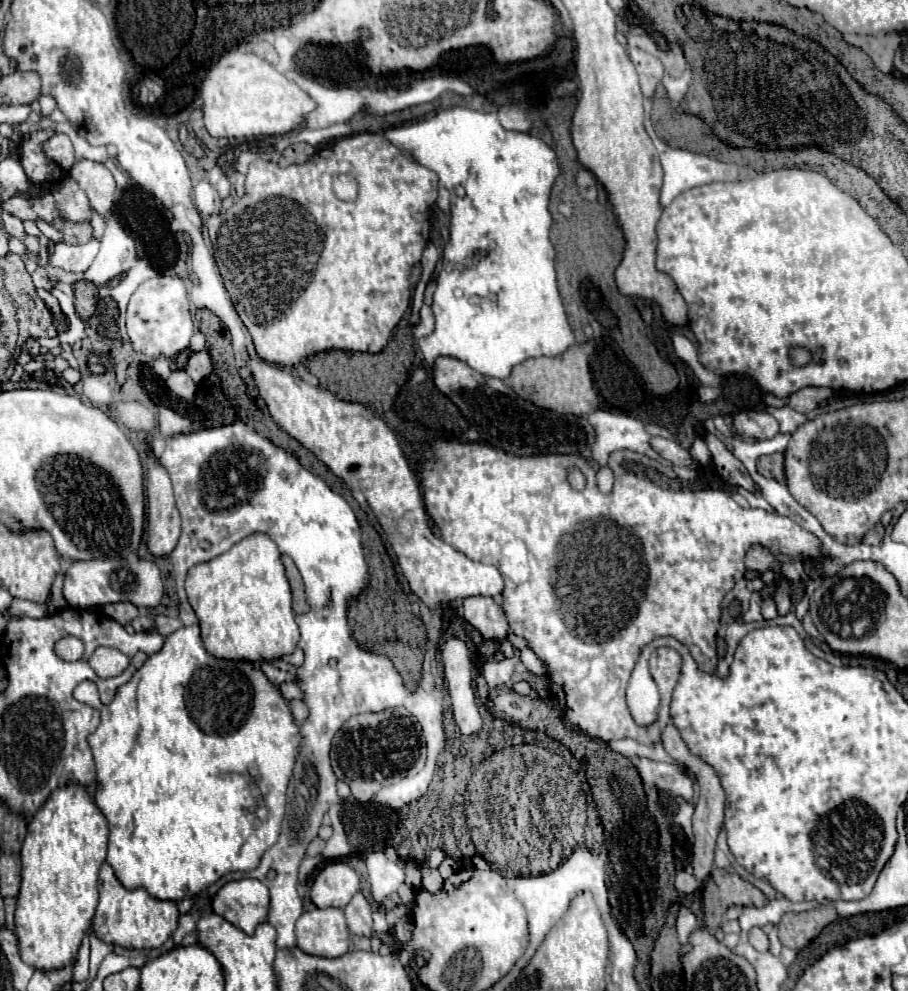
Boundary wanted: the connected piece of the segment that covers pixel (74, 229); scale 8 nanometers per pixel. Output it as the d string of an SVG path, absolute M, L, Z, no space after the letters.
M61 217L61 221L53 221L51 227L55 227L63 235L63 243L67 245L81 245L93 239L93 227L87 221L81 225L73 225L73 221L65 221L65 217Z

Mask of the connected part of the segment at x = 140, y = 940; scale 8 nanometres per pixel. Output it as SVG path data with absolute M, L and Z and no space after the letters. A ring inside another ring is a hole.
M103 863L99 871L99 895L101 897L93 917L93 931L99 939L107 943L129 949L143 949L143 947L153 949L163 945L179 925L179 909L175 901L163 901L151 897L143 887L135 891L125 889L117 881L113 867L109 863Z

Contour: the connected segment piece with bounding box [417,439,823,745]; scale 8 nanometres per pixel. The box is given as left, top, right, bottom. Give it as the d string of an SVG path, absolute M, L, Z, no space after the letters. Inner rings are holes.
M433 441L423 449L421 465L417 467L417 473L421 477L421 487L423 487L423 499L427 491L427 515L433 519L433 523L441 531L441 539L447 545L453 545L459 553L465 553L465 557L481 563L499 563L499 571L505 579L505 589L503 589L503 611L507 615L509 629L523 637L527 641L527 647L533 649L533 653L545 663L547 667L547 679L550 681L550 693L553 693L555 705L565 713L565 721L573 725L573 729L581 729L581 733L589 733L589 737L601 737L601 741L609 743L615 739L625 739L631 737L643 745L659 745L661 743L661 733L665 727L671 723L669 711L661 711L659 719L643 729L637 727L635 721L631 719L626 704L626 688L629 675L633 671L633 665L637 663L637 657L641 649L653 641L655 637L675 637L681 641L695 663L699 665L701 671L705 673L715 673L717 671L717 645L715 645L715 635L720 627L721 602L725 597L725 589L731 589L735 585L736 577L738 580L744 578L746 568L744 564L745 553L753 543L765 545L773 555L785 553L791 557L821 557L821 543L817 541L815 535L803 531L793 519L783 517L779 513L767 513L763 509L743 509L739 503L735 503L725 491L721 489L687 489L675 471L671 467L661 465L655 459L649 459L645 455L633 453L633 451L617 451L613 453L613 473L615 473L615 485L609 495L603 495L597 489L595 483L595 471L587 463L585 457L581 455L533 455L533 457L519 457L519 455L509 455L501 449L493 449L491 445L483 443L461 443L461 441ZM571 467L579 467L587 475L587 489L585 491L575 491L567 483L567 471Z

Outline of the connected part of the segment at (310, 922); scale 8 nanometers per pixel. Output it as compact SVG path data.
M315 909L299 917L297 945L301 951L319 957L341 957L349 951L349 929L341 909Z

